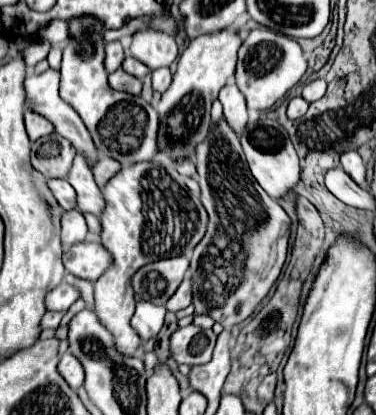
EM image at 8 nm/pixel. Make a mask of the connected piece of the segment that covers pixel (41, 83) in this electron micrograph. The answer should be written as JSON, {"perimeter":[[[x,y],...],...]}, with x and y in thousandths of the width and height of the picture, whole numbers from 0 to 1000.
{"perimeter":[[[128,166],[128,171],[106,176],[106,181],[74,181],[69,195],[64,195],[69,243],[80,248],[80,258],[85,258],[90,272],[112,277],[117,287],[128,287],[144,301],[144,320],[149,325],[181,335],[191,345],[191,354],[202,359],[202,369],[218,373],[239,402],[250,402],[255,388],[261,388],[261,364],[255,364],[255,354],[245,345],[245,330],[239,330],[234,311],[218,296],[213,277],[202,277],[202,267],[191,267],[191,258],[181,258],[181,248],[170,248],[160,239],[160,229],[154,229],[154,200],[160,200],[160,176],[144,171],[144,166]]]}

